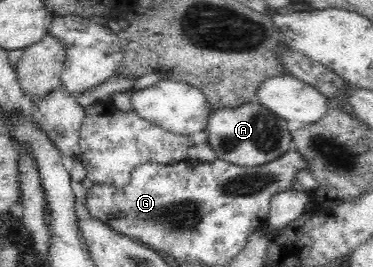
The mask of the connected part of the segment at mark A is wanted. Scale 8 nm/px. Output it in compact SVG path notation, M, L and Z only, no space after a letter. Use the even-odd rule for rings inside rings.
M253 100L237 108L218 108L211 111L204 130L207 130L207 142L215 151L216 158L226 160L239 167L255 167L268 164L291 149L292 136L287 126L286 120L281 119L280 116L264 107L263 104Z

